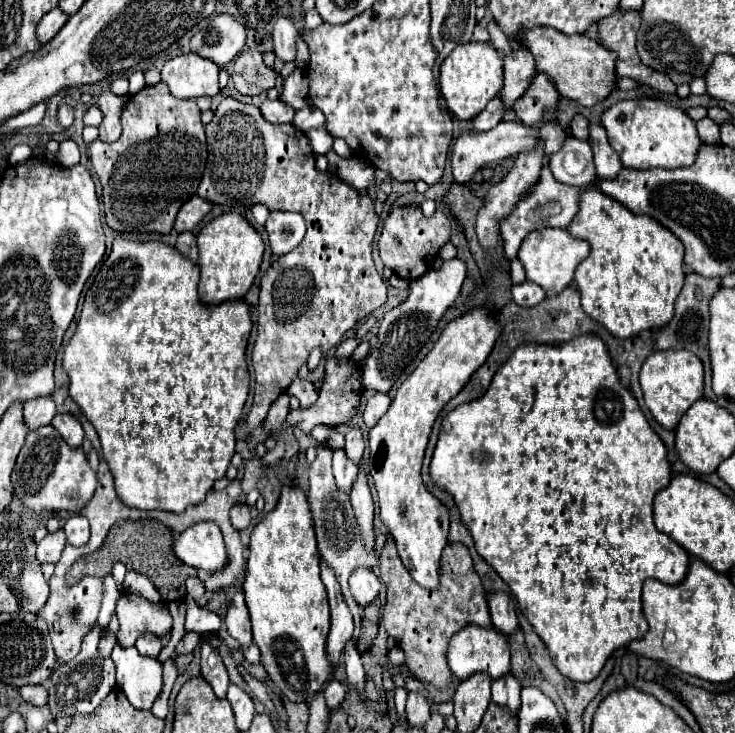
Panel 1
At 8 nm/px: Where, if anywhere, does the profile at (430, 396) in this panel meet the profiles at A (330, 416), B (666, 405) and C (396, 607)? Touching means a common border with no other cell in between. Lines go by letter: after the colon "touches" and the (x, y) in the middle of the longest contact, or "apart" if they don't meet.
A: apart
B: apart
C: touches (410, 572)

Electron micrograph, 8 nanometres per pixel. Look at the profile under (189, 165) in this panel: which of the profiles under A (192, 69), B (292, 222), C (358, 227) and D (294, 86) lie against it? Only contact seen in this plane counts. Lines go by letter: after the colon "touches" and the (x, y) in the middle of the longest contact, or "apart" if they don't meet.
A: touches (174, 95)
B: apart
C: touches (206, 160)
D: apart

